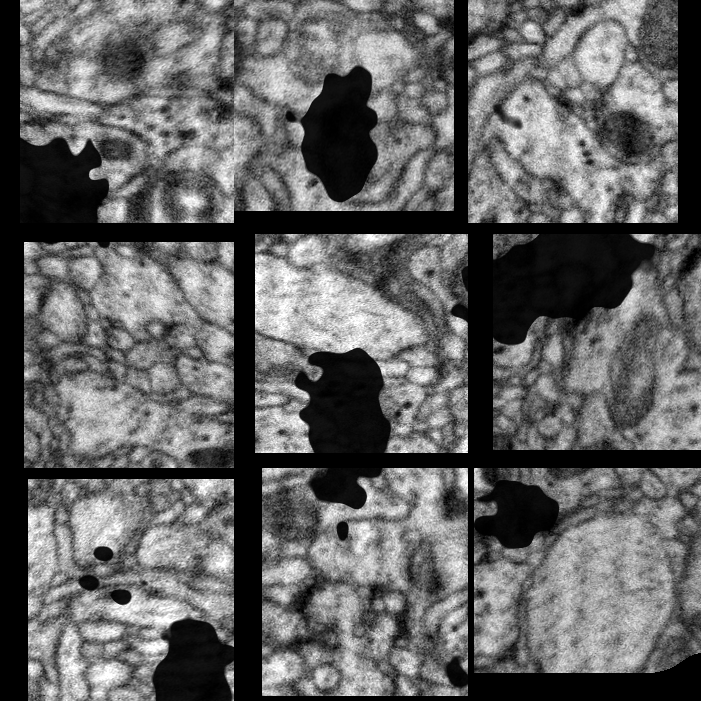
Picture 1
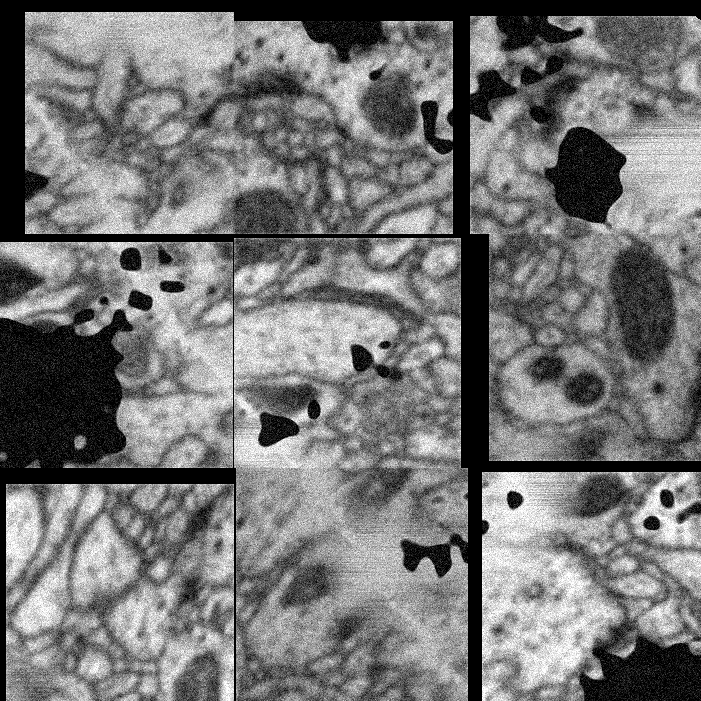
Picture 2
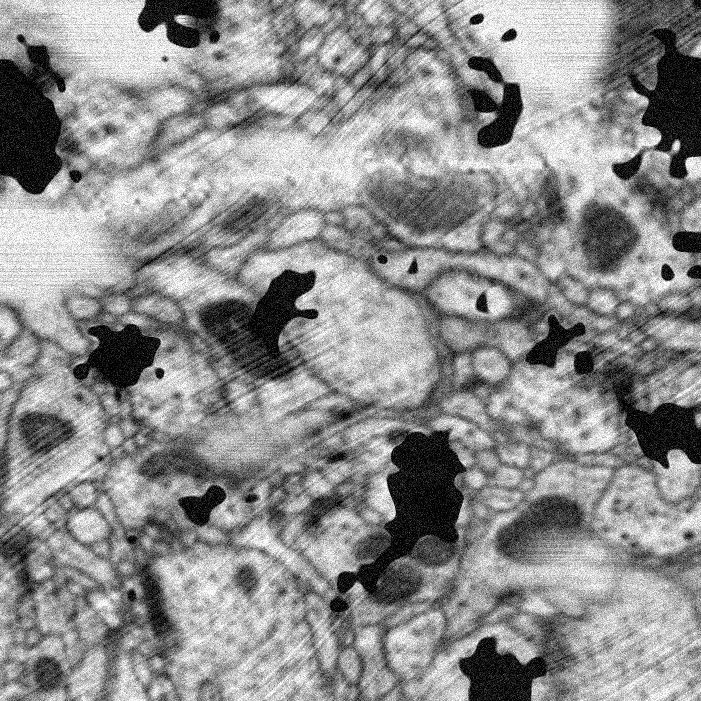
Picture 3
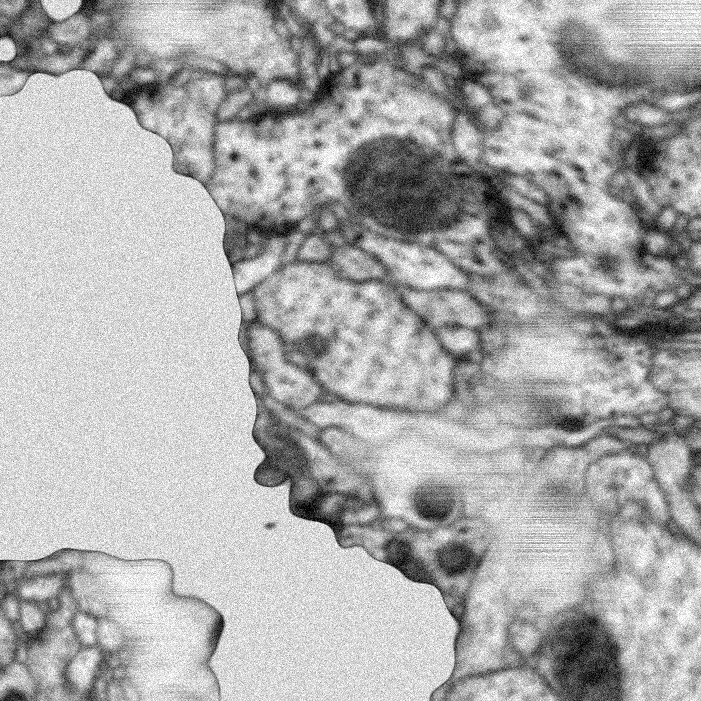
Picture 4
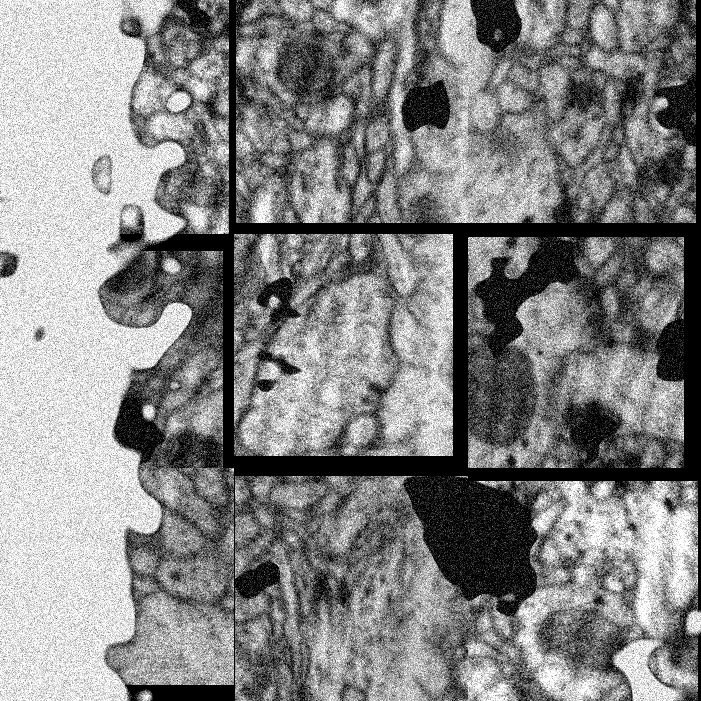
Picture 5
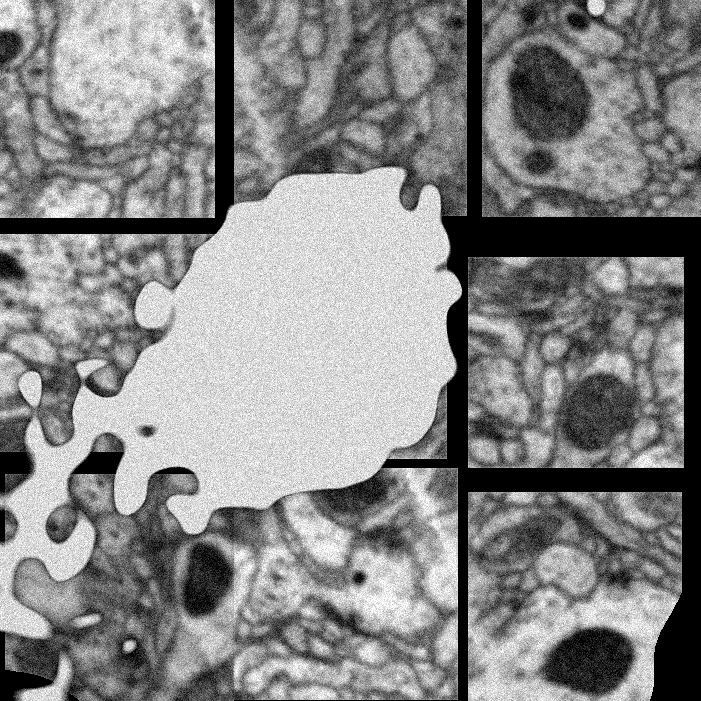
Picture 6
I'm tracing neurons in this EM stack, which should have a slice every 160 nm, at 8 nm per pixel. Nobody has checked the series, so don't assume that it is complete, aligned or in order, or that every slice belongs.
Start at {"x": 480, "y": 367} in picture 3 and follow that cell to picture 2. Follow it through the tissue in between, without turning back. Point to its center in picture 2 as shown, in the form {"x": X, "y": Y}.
{"x": 440, "y": 260}

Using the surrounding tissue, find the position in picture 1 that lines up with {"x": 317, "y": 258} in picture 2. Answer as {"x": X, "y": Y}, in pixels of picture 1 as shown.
{"x": 432, "y": 244}

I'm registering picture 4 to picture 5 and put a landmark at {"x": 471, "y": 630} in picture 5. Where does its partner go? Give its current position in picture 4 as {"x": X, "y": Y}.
{"x": 659, "y": 260}

